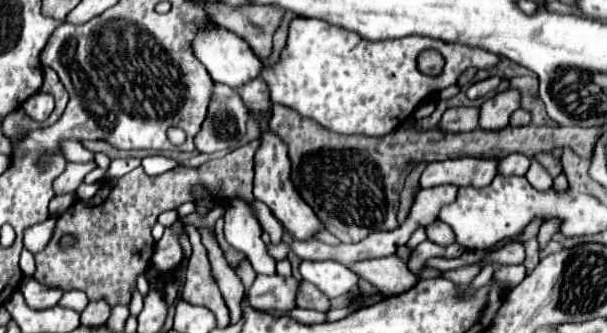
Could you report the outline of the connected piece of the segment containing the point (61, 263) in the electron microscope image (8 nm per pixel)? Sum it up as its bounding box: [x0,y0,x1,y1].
[33,142,259,306]

